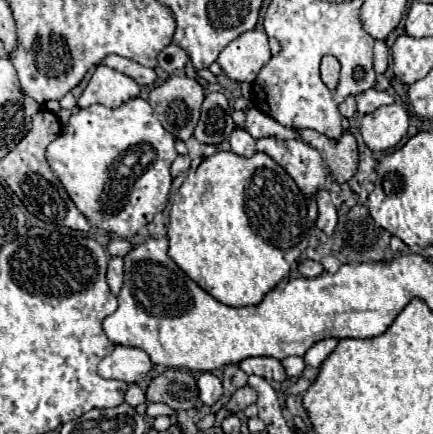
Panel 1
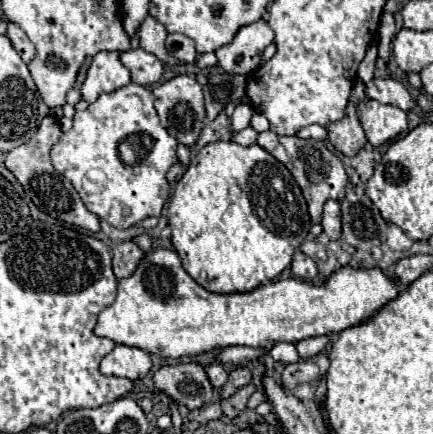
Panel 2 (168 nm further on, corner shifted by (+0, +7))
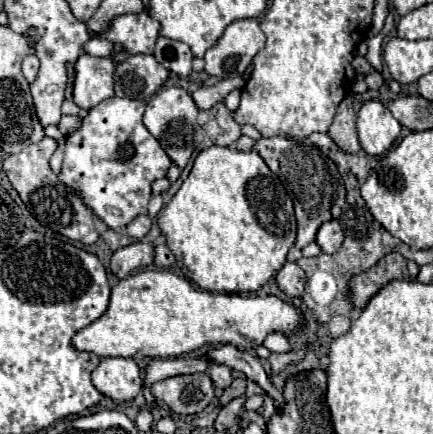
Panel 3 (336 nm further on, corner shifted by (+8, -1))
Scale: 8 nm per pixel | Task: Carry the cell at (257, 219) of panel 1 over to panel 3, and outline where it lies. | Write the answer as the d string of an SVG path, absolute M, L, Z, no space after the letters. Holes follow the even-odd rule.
M210 146L196 156L188 178L158 214L158 224L168 248L176 256L176 264L196 286L208 292L260 290L284 266L286 254L296 240L292 200L280 178L266 166L258 152L240 152L220 146Z

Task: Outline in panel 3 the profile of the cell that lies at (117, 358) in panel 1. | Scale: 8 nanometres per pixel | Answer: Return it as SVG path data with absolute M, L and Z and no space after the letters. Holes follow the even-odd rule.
M102 358L92 372L92 384L116 402L128 402L142 390L140 368L132 358Z

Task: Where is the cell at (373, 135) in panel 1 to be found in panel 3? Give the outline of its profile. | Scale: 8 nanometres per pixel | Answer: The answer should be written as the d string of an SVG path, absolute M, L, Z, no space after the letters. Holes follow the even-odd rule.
M368 100L358 112L358 138L368 154L384 154L400 136L400 122L380 100Z

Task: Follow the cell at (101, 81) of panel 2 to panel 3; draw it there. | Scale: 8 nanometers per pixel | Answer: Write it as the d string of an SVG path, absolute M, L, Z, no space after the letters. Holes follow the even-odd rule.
M82 54L76 60L74 102L80 108L94 108L102 100L114 96L114 62L108 58L92 58Z

